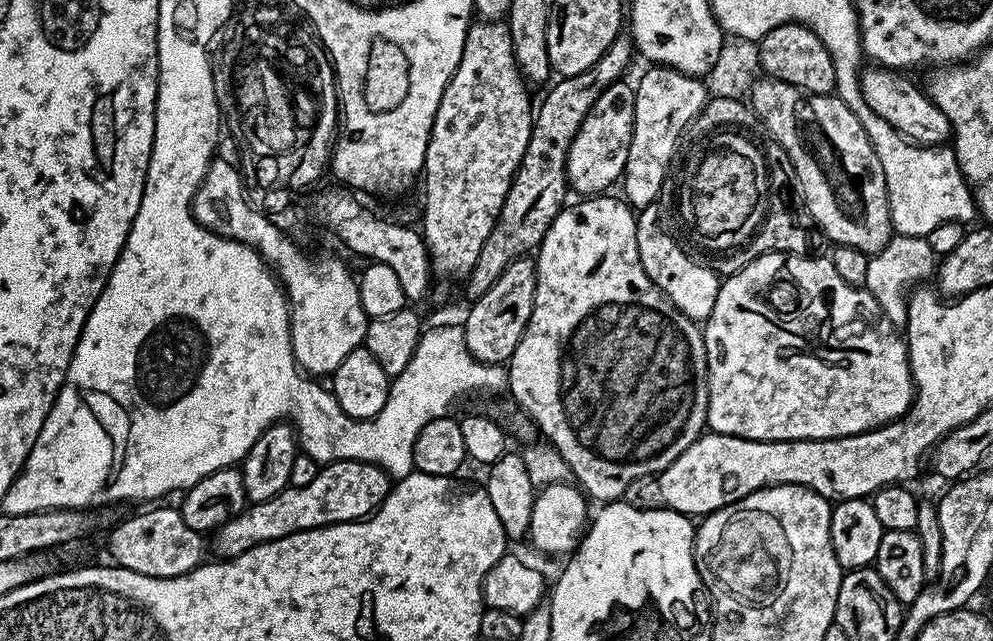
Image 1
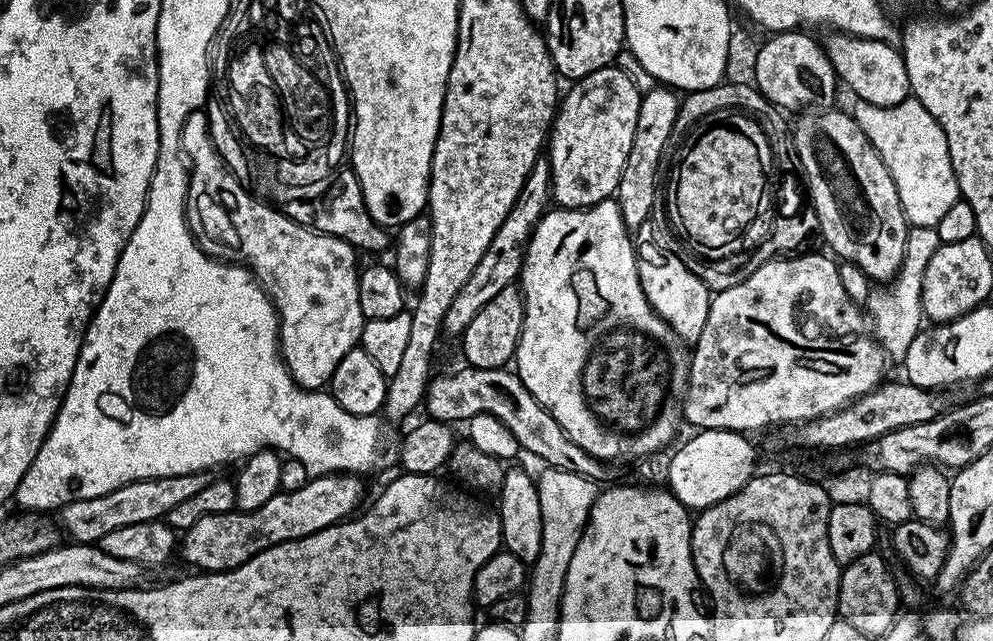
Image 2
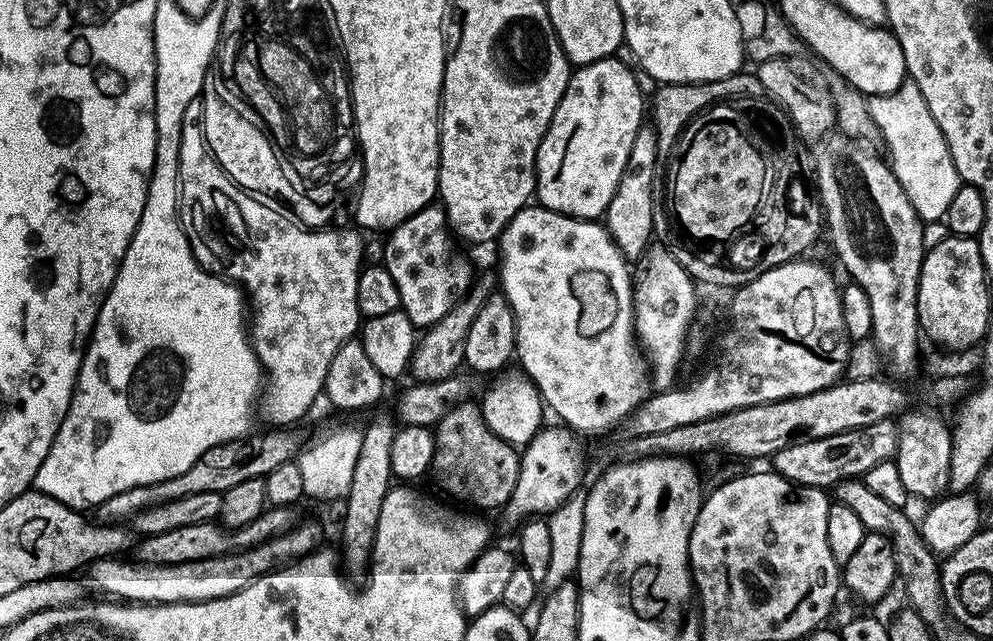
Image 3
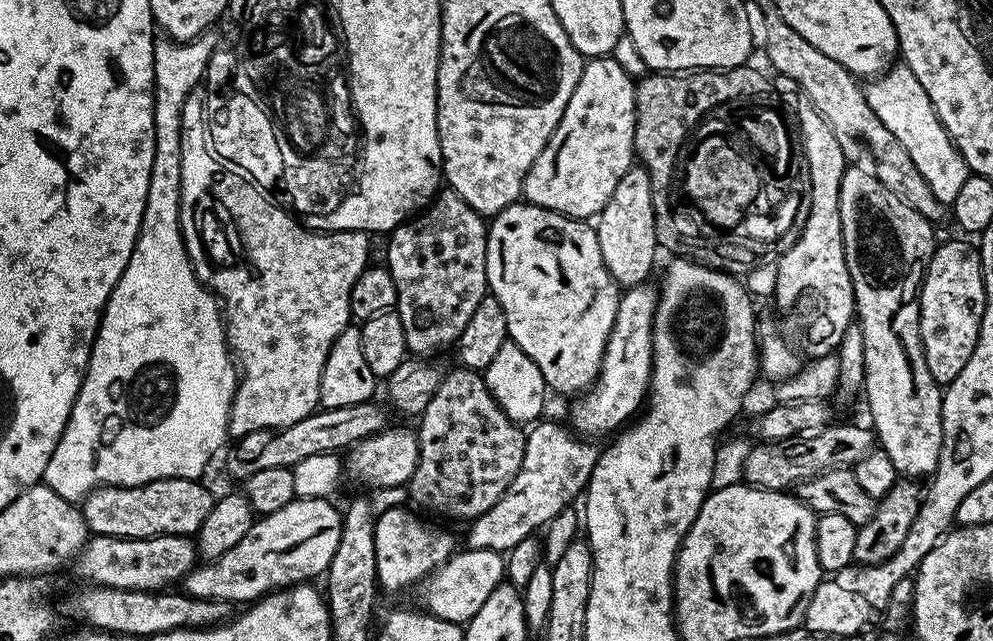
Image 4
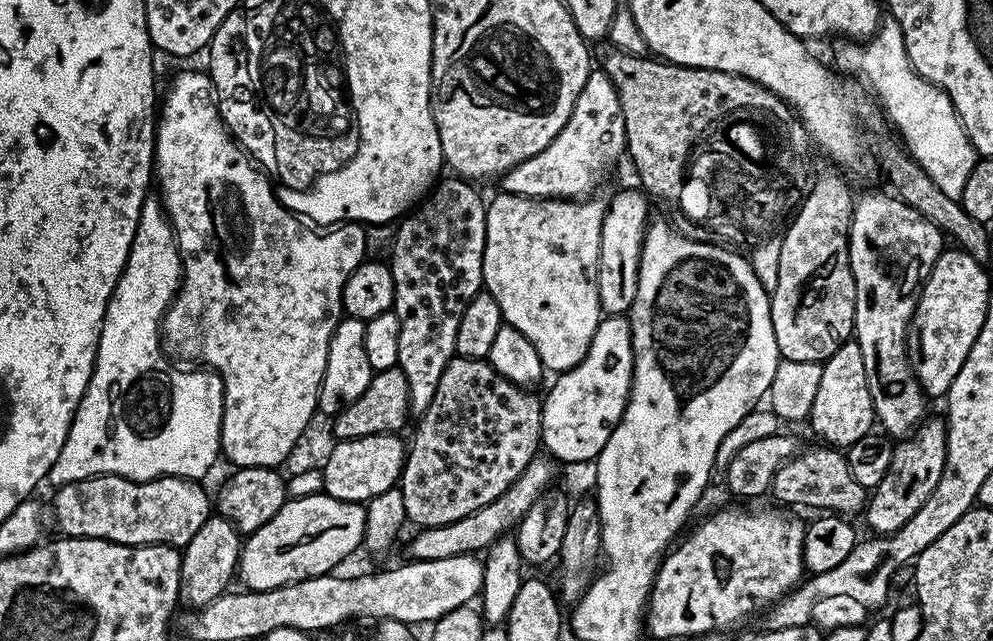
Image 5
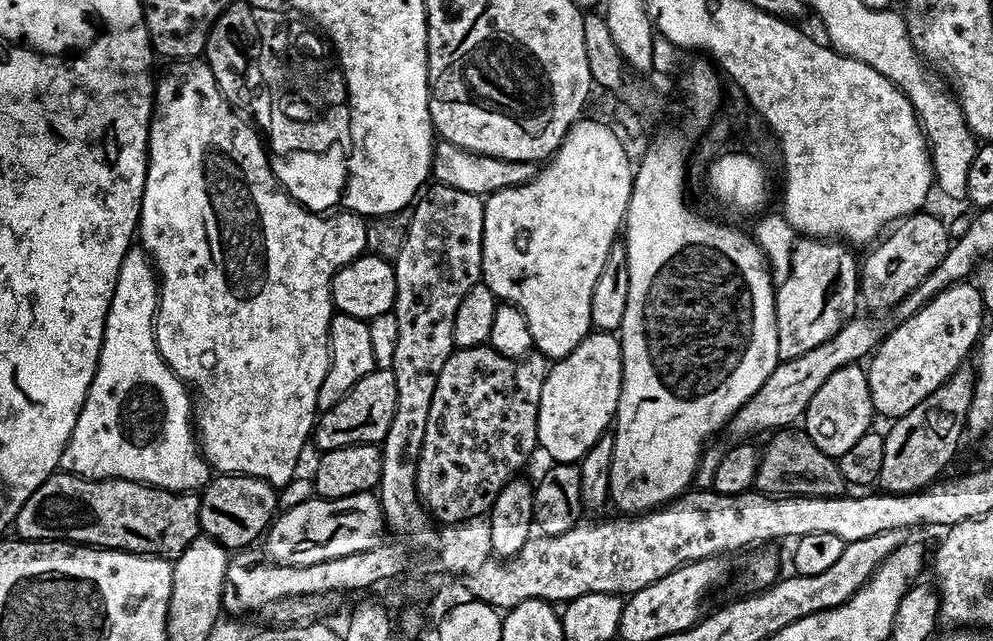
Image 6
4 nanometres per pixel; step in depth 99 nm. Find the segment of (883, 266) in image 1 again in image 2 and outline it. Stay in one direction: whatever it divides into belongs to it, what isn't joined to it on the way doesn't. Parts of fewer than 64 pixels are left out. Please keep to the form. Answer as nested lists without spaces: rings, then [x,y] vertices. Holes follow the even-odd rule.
[[[911,227],[906,242],[906,254],[902,266],[887,284],[874,286],[864,305],[870,321],[870,330],[876,343],[883,349],[885,357],[896,366],[903,365],[910,343],[922,330],[924,324],[921,306],[922,278],[925,277],[926,264],[933,257],[934,250],[940,247],[940,239],[935,228]]]

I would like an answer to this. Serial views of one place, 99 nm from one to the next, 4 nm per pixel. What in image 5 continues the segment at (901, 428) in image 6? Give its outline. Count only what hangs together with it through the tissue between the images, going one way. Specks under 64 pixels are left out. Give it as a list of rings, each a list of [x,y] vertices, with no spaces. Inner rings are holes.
[[[925,418],[893,447],[890,470],[886,470],[886,478],[878,482],[866,505],[868,524],[876,536],[892,535],[906,526],[906,522],[910,522],[910,518],[914,518],[922,506],[926,506],[926,498],[934,494],[934,486],[938,486],[938,478],[942,478],[947,445],[947,423],[943,419]]]

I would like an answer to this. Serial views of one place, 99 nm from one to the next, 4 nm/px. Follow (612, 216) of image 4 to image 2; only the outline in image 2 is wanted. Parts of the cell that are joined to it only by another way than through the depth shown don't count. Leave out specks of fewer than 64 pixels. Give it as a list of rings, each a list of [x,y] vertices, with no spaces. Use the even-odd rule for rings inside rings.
[[[657,86],[643,93],[638,110],[638,126],[634,130],[634,142],[622,170],[622,178],[616,187],[615,201],[620,205],[620,213],[629,230],[640,228],[648,220],[652,207],[656,204],[656,167],[660,155],[668,148],[668,139],[678,118],[681,97],[667,86]]]

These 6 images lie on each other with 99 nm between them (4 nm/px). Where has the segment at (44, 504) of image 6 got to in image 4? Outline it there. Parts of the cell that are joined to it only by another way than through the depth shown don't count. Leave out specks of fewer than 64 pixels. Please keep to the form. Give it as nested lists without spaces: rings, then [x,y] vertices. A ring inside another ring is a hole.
[[[166,478],[133,488],[101,486],[92,489],[82,501],[89,533],[141,540],[151,536],[191,536],[199,532],[206,514],[210,514],[214,495],[199,479]]]

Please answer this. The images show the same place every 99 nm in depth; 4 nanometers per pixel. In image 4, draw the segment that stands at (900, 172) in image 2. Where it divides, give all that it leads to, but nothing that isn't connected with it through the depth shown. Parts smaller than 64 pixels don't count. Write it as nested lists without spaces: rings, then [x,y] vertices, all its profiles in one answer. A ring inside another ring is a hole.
[[[902,62],[893,63],[887,72],[869,79],[863,85],[866,102],[870,102],[870,110],[882,118],[882,126],[906,146],[906,154],[910,154],[914,166],[918,166],[918,174],[926,178],[926,186],[934,190],[934,198],[945,206],[951,206],[954,198],[958,198],[958,190],[962,190],[962,182],[970,175],[968,163],[956,149],[956,143],[948,137],[948,132],[934,106],[930,102],[930,94],[922,90],[922,82],[914,78],[914,70],[910,70]]]

